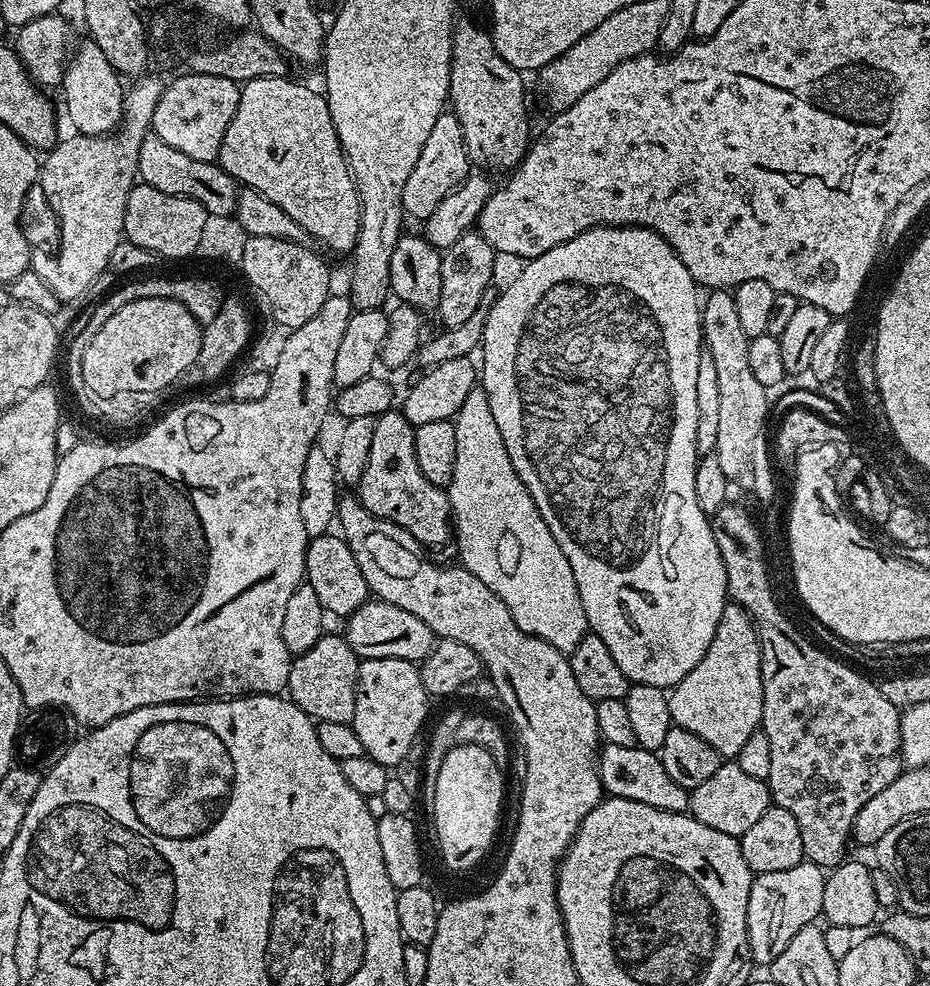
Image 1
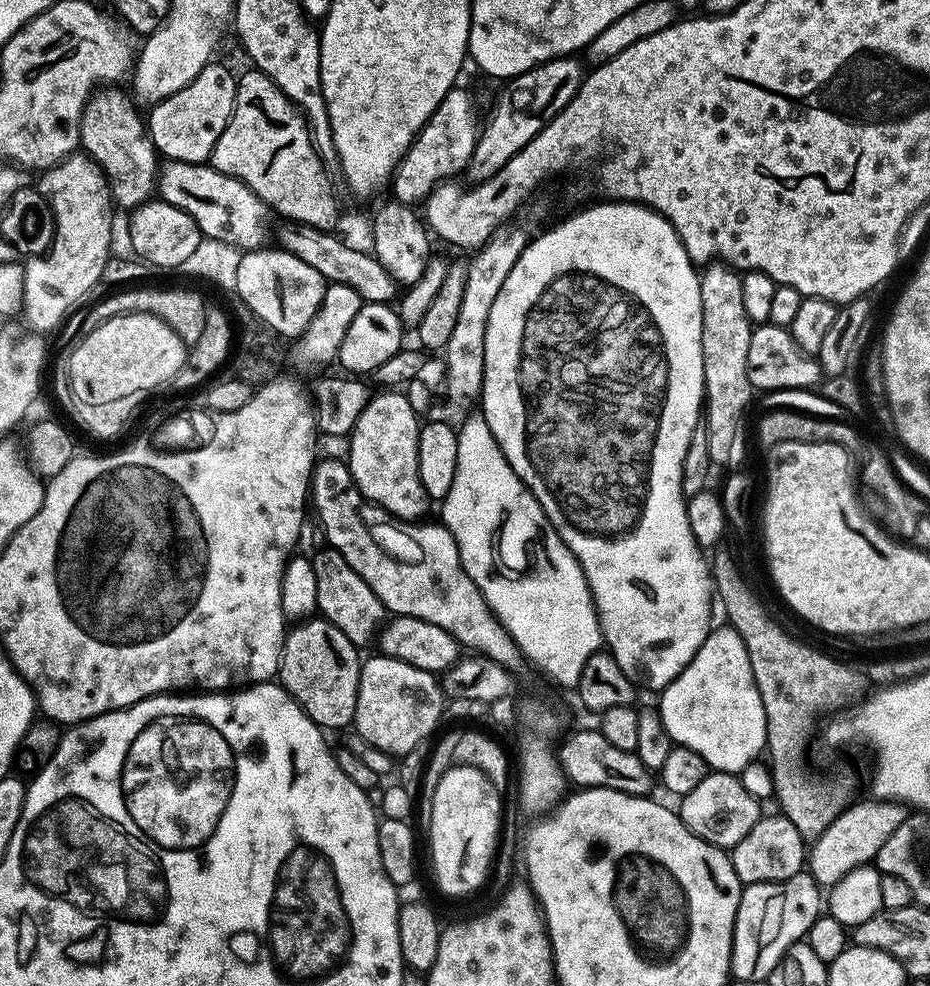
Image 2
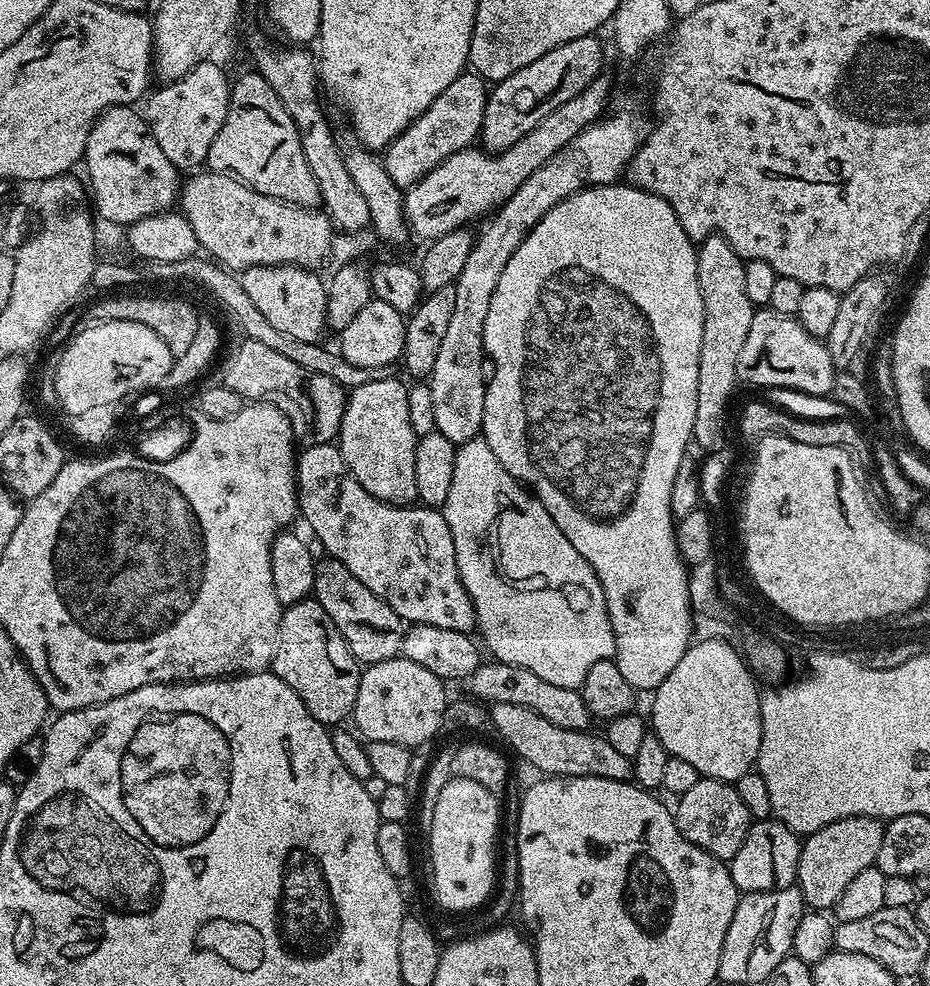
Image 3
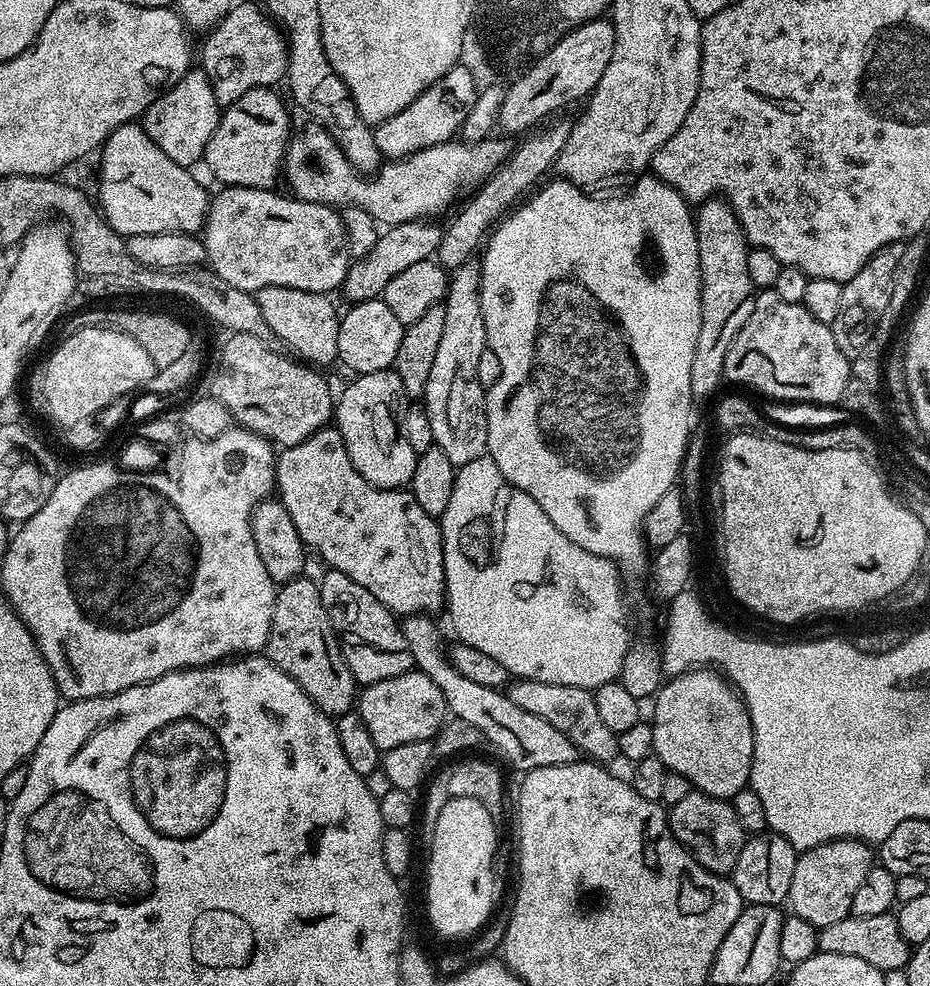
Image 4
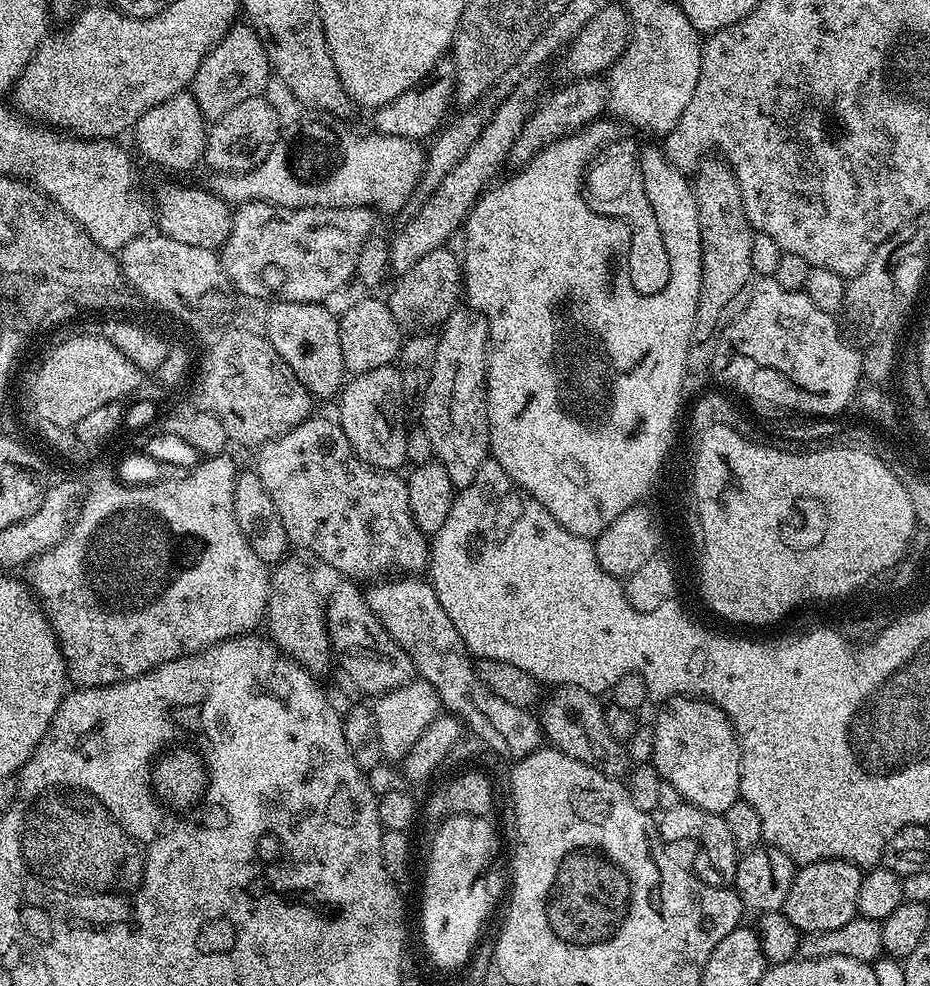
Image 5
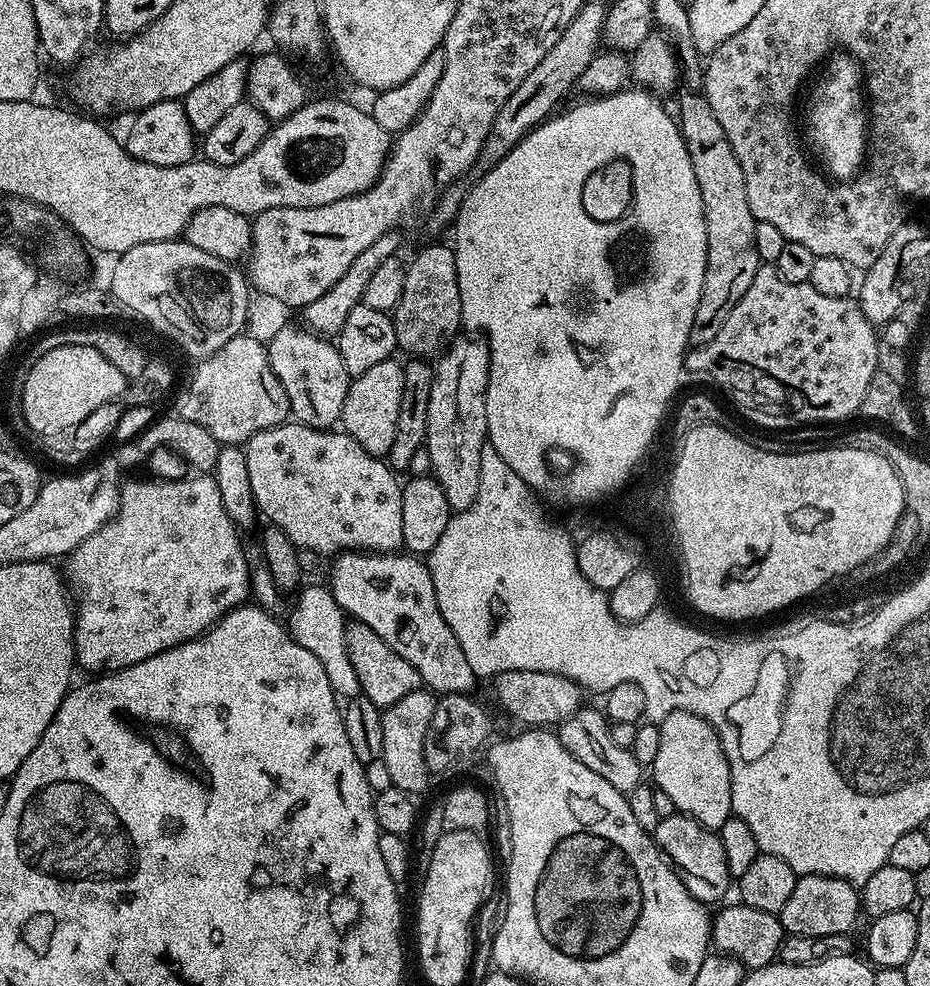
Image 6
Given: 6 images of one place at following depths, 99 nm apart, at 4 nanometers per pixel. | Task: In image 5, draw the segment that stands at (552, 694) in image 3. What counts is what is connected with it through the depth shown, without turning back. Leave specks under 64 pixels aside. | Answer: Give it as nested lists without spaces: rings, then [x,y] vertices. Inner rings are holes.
[[[560,686],[553,692],[556,693],[549,700],[547,697],[538,708],[538,719],[547,743],[602,774],[623,777],[629,771],[630,761],[625,745],[618,743],[610,730],[606,730],[605,705],[600,705],[593,693],[578,686]]]

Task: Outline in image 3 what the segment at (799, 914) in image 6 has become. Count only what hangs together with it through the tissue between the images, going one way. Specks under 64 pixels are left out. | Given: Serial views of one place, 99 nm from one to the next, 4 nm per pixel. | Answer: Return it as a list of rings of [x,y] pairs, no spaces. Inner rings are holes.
[[[841,816],[822,826],[822,830],[809,832],[803,837],[796,871],[796,884],[804,896],[804,903],[812,910],[835,909],[842,890],[862,870],[873,867],[882,846],[885,825],[870,816]]]

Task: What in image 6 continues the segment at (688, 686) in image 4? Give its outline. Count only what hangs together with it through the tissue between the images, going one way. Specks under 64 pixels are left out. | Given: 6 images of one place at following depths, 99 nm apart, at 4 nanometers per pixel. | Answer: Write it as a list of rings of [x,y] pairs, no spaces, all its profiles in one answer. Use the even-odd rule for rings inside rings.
[[[671,712],[665,720],[659,721],[659,726],[662,739],[658,758],[654,758],[650,766],[655,787],[674,802],[677,813],[718,830],[722,822],[733,815],[730,766],[718,734],[702,717],[689,712]]]

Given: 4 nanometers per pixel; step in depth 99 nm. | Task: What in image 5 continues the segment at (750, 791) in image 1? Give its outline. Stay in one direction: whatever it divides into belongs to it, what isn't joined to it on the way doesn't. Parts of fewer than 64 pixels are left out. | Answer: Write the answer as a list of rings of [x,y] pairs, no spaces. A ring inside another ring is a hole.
[[[681,802],[678,806],[659,813],[658,827],[664,849],[670,854],[670,858],[674,858],[674,862],[678,862],[678,866],[682,866],[687,872],[693,872],[699,880],[710,886],[732,888],[735,885],[738,849],[733,836],[730,835],[730,826],[726,826],[721,813],[702,810],[693,804]]]

